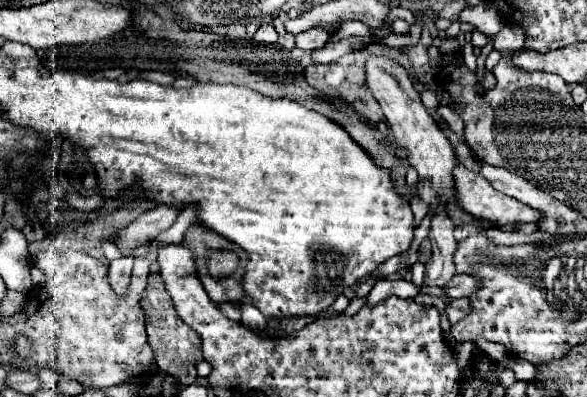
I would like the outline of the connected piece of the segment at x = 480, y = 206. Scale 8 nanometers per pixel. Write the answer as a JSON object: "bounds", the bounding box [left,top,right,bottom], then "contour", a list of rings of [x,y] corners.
{"bounds":[453,163,543,227],"contour":[[[461,163],[455,167],[453,177],[455,177],[455,183],[457,183],[457,185],[455,185],[455,189],[457,189],[457,199],[455,199],[455,203],[457,203],[459,207],[463,207],[467,213],[471,213],[473,217],[487,219],[487,221],[491,221],[491,223],[497,225],[497,227],[499,227],[499,225],[511,225],[511,223],[517,223],[517,221],[521,221],[521,223],[535,223],[537,219],[543,219],[543,213],[541,213],[541,211],[537,211],[537,209],[533,209],[533,207],[529,207],[529,205],[519,203],[515,197],[509,197],[509,195],[503,195],[503,193],[495,191],[485,177],[481,177],[481,175],[475,173],[475,171],[469,171],[469,169],[463,167]]]}

